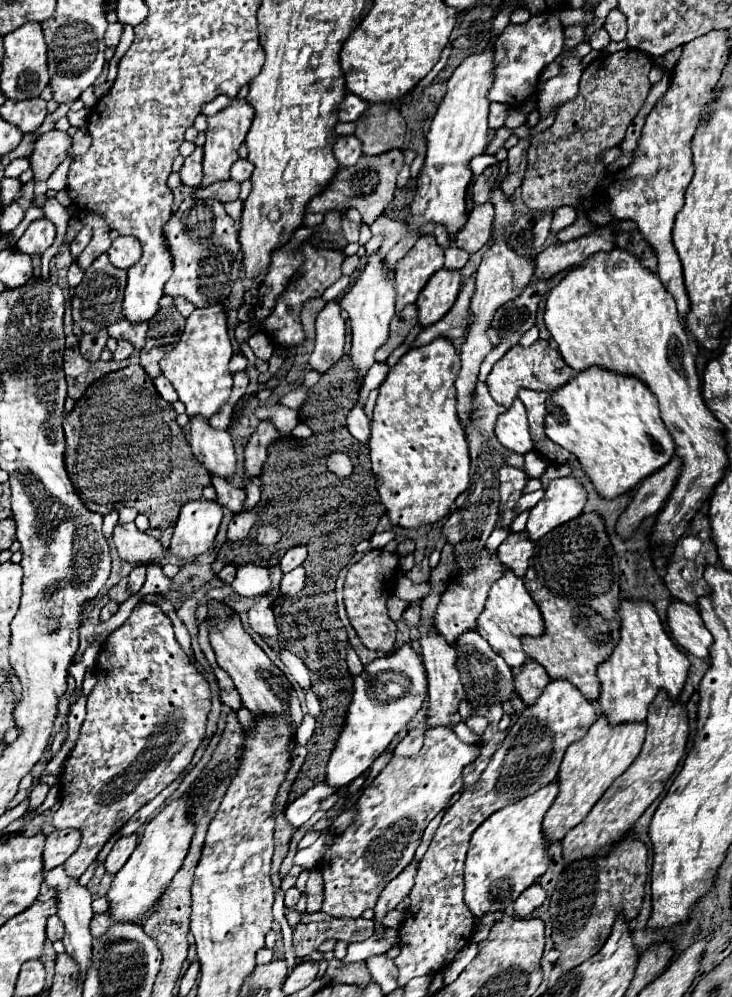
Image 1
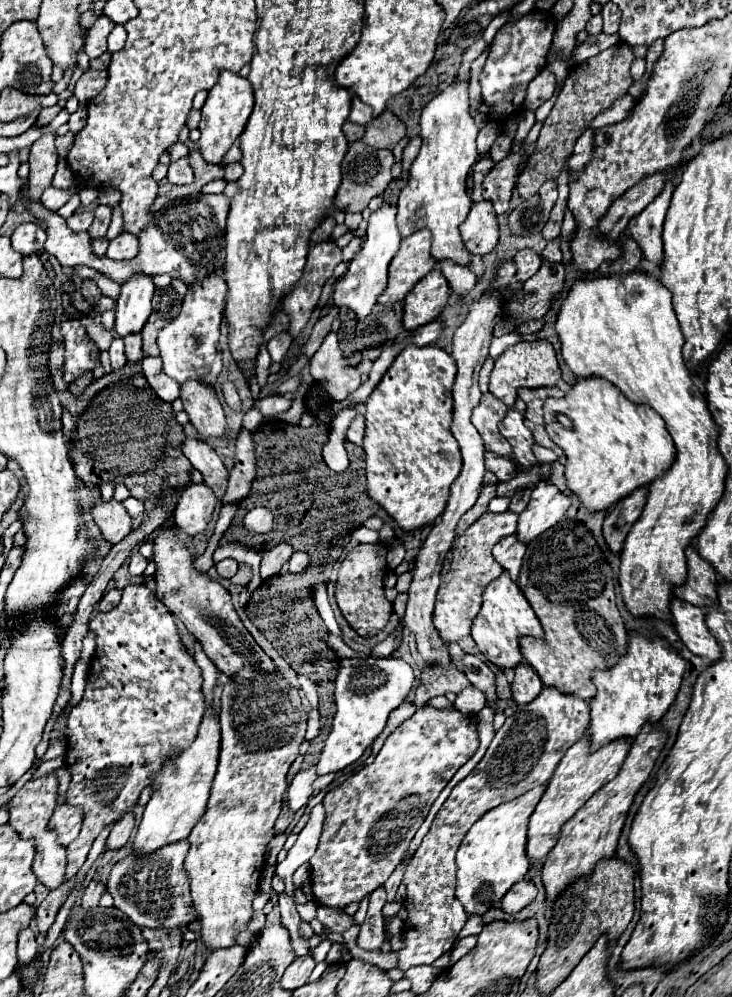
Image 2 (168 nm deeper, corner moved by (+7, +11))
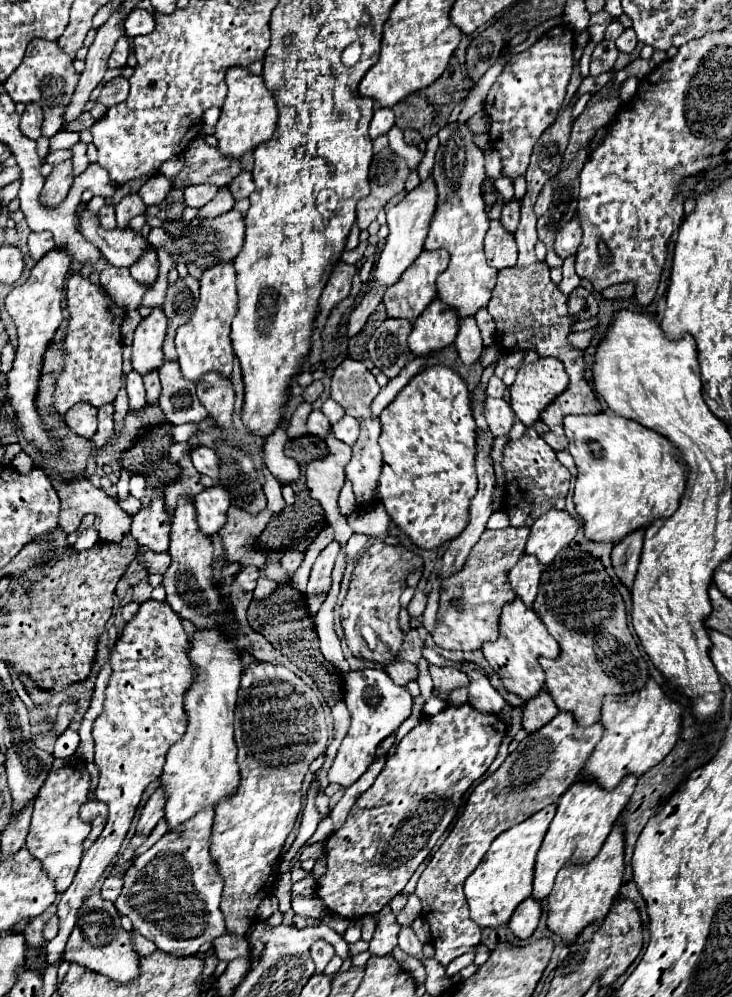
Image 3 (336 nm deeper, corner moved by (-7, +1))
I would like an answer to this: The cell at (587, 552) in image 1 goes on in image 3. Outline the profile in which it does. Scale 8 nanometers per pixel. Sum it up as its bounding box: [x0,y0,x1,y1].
[534,548,648,724]

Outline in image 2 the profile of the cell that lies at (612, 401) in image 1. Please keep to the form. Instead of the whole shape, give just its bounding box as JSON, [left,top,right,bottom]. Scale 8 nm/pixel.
[544,378,674,512]

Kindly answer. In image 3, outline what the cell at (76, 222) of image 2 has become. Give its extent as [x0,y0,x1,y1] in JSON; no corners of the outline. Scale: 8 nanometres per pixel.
[98,204,116,230]

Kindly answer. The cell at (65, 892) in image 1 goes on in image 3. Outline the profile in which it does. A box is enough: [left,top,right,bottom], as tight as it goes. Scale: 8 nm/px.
[26,754,90,892]

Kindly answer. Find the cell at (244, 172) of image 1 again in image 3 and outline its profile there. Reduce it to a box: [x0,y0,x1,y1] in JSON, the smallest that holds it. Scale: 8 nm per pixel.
[230,172,254,200]

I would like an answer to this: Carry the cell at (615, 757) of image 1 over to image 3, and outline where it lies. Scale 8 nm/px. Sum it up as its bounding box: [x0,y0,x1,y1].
[532,774,636,900]

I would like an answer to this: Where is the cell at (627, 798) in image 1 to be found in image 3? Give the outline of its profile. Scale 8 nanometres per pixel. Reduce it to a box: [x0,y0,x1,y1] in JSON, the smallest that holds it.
[548,822,624,942]

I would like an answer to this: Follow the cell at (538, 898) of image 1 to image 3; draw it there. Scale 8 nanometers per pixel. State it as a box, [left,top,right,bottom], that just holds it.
[508,896,542,938]

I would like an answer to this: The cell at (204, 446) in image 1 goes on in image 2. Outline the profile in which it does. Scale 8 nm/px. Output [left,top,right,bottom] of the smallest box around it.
[182,380,226,436]

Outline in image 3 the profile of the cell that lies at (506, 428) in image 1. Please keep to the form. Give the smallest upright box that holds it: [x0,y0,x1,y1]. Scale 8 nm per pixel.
[502,428,570,526]

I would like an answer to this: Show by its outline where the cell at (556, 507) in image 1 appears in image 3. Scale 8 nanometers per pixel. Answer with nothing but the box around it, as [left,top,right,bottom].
[526,508,578,564]

